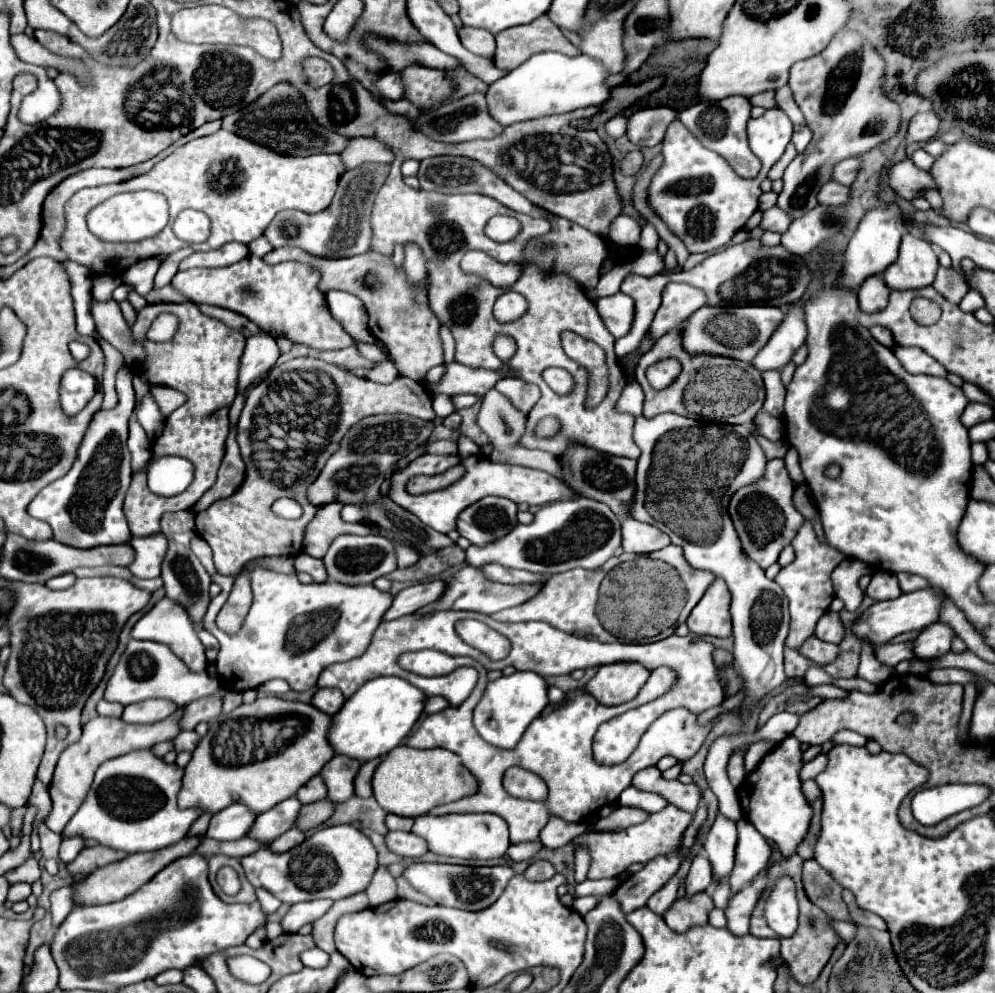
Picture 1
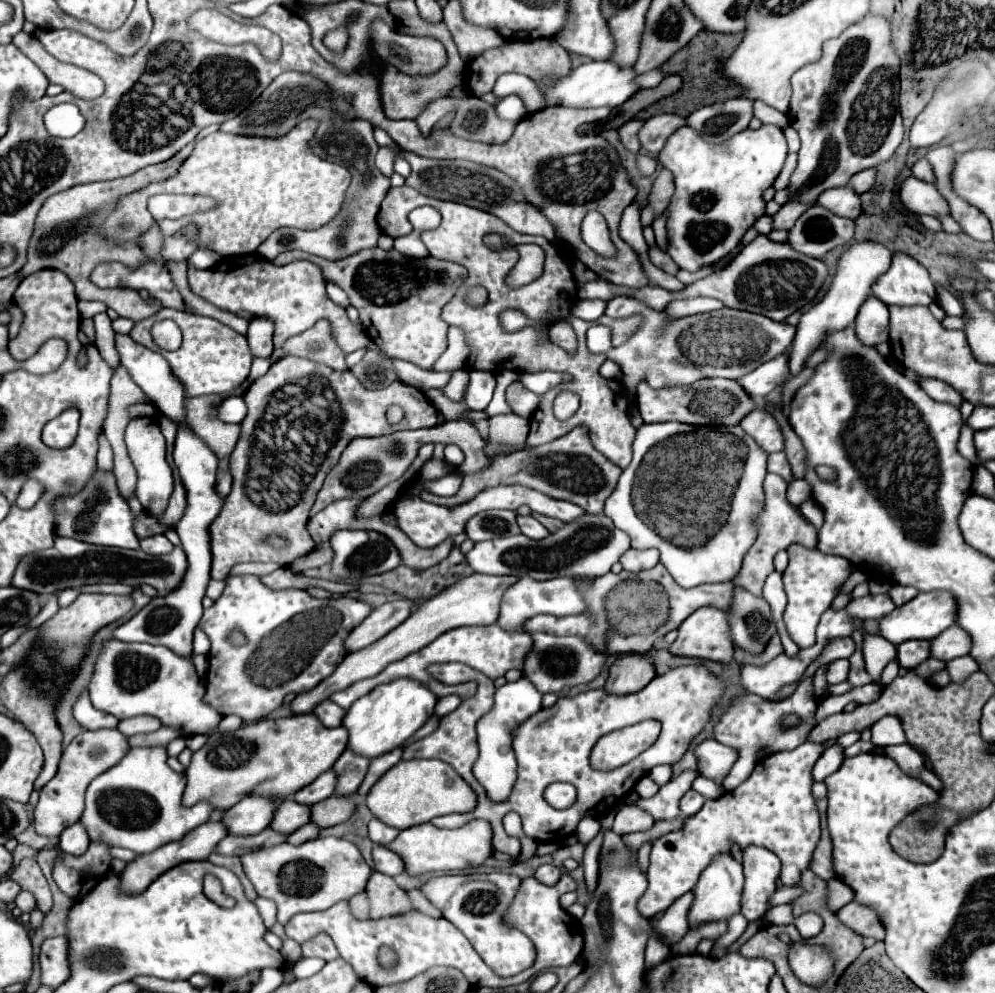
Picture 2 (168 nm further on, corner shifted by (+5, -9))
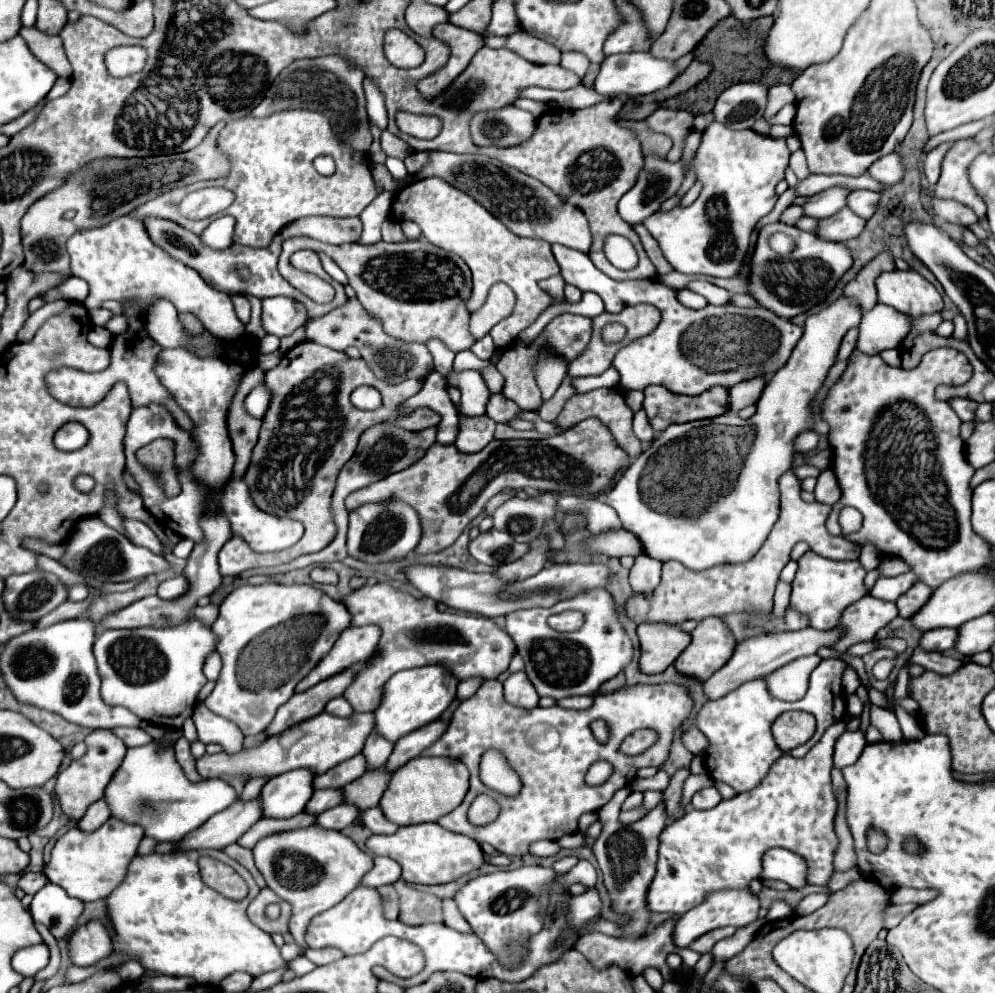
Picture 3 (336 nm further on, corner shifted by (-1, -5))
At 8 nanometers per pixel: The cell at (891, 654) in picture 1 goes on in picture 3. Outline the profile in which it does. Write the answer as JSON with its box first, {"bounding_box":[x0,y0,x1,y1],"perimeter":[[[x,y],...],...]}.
{"bounding_box":[920,629,956,651],"perimeter":[[[956,629],[926,631],[920,639],[920,647],[926,651],[948,651],[952,645],[956,645]]]}

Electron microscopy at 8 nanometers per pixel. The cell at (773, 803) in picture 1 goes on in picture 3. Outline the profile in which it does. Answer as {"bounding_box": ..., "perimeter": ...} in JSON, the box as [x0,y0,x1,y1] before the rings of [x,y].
{"bounding_box":[646,721,844,915],"perimeter":[[[844,721],[828,727],[822,739],[802,759],[780,757],[756,789],[706,811],[690,809],[684,817],[666,825],[660,835],[658,871],[648,887],[646,907],[650,911],[682,915],[714,891],[744,889],[752,879],[760,879],[762,855],[772,847],[786,847],[800,853],[808,863],[808,883],[826,885],[834,873],[832,861],[838,849],[838,837],[834,833],[838,799],[832,793],[830,781],[834,767],[832,753],[844,729]]]}

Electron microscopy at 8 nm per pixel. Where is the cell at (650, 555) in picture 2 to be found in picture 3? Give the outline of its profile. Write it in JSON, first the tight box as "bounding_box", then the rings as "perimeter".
{"bounding_box":[630,555,662,595],"perimeter":[[[638,555],[634,567],[630,569],[630,587],[636,595],[650,595],[656,585],[660,583],[660,569],[662,563],[648,557],[648,555]]]}

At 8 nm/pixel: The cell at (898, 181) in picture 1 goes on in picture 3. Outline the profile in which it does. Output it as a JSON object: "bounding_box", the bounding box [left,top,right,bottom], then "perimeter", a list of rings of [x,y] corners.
{"bounding_box":[932,197,978,227],"perimeter":[[[934,197],[932,207],[934,207],[934,213],[948,223],[956,223],[962,227],[970,227],[972,223],[978,223],[978,217],[972,209],[968,209],[962,203],[956,203],[952,199],[936,199]]]}

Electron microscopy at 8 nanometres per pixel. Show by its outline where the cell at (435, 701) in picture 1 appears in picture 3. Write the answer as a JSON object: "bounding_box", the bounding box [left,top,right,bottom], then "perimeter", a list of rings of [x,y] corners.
{"bounding_box":[458,677,482,701],"perimeter":[[[478,677],[478,679],[464,679],[464,681],[460,681],[460,685],[458,685],[458,699],[460,701],[464,701],[464,699],[468,699],[468,697],[472,697],[476,691],[478,691],[478,687],[482,685],[482,677]]]}

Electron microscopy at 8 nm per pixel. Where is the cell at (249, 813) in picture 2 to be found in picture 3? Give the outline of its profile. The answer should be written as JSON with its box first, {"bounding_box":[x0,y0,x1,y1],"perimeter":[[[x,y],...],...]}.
{"bounding_box":[260,769,316,819],"perimeter":[[[296,769],[272,777],[260,793],[260,799],[264,803],[264,817],[284,819],[302,813],[314,793],[314,777],[316,773],[312,773],[312,769]]]}

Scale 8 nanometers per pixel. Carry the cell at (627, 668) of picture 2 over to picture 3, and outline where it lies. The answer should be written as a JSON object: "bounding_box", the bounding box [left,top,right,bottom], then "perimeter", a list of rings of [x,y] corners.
{"bounding_box":[638,623,692,675],"perimeter":[[[640,623],[638,637],[642,651],[640,669],[648,675],[662,673],[668,665],[672,665],[692,639],[678,625],[668,623]]]}

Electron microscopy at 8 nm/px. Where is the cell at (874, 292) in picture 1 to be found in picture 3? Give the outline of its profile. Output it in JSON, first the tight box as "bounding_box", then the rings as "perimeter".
{"bounding_box":[856,303,910,355],"perimeter":[[[878,303],[874,309],[862,315],[856,349],[866,355],[878,355],[884,349],[896,349],[910,329],[910,319],[904,313]]]}

